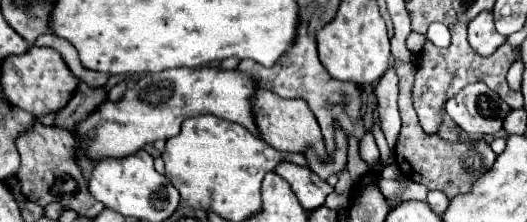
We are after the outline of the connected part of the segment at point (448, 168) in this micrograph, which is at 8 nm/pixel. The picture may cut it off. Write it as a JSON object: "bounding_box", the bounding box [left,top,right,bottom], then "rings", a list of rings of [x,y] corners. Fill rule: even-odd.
{"bounding_box":[394,62,496,198],"rings":[[[394,62],[394,70],[400,78],[400,92],[398,92],[398,108],[402,116],[402,130],[396,144],[396,164],[402,170],[402,174],[418,184],[428,186],[428,190],[442,190],[448,194],[448,198],[454,198],[458,194],[464,194],[470,190],[470,186],[490,170],[490,166],[496,162],[496,154],[486,144],[486,140],[468,140],[468,142],[448,142],[440,138],[438,134],[426,134],[418,122],[418,116],[412,108],[410,92],[414,84],[416,68],[408,62]]]}

